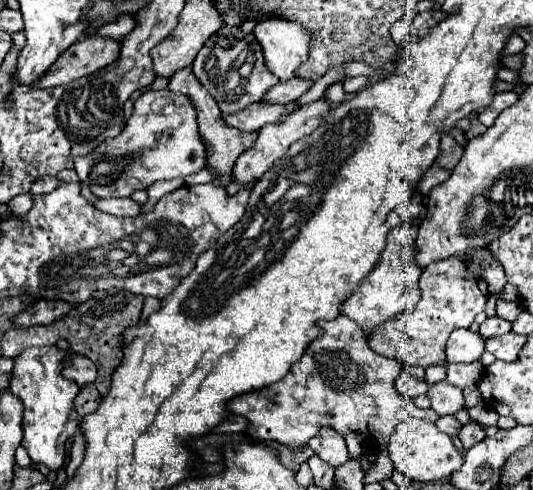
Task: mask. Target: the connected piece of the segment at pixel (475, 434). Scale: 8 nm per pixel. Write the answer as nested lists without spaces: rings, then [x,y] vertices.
[[[468,422],[466,426],[462,426],[460,430],[460,440],[464,442],[464,450],[468,450],[470,446],[474,446],[476,442],[480,442],[482,438],[486,438],[486,432],[484,432],[484,426],[478,424],[478,422]]]

